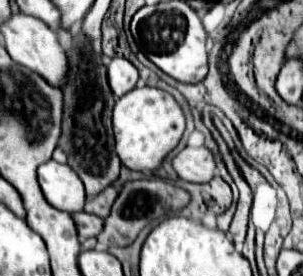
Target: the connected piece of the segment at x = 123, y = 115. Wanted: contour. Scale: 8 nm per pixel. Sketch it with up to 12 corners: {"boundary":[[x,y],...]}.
{"boundary":[[136,87],[116,101],[122,165],[150,175],[186,129],[170,93]]}

